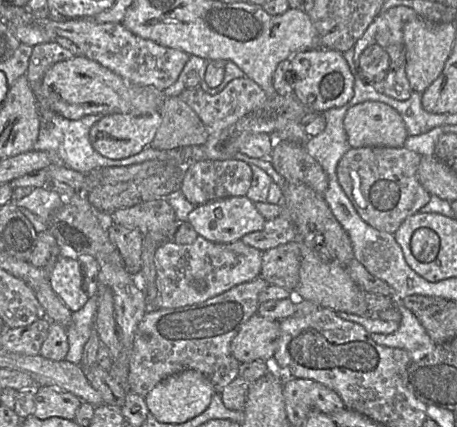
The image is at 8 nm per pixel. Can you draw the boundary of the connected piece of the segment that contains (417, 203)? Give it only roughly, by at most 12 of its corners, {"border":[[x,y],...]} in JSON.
{"border":[[351,147],[337,181],[363,221],[393,234],[431,194],[405,147]]}

